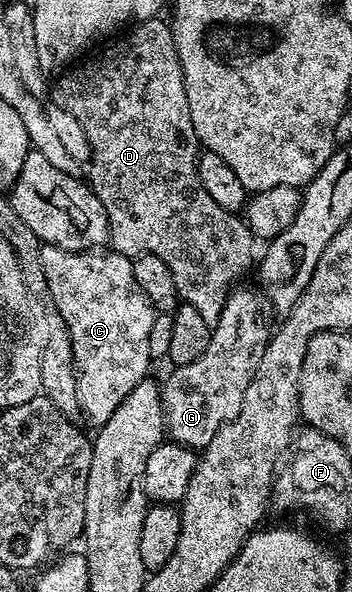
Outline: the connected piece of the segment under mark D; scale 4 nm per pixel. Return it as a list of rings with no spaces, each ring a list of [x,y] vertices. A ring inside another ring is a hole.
[[[163,18],[140,20],[131,30],[120,40],[112,39],[112,44],[96,56],[88,55],[82,62],[68,67],[56,84],[54,81],[49,96],[55,99],[54,107],[65,110],[84,127],[91,146],[85,176],[101,206],[105,206],[110,247],[132,258],[145,254],[161,258],[173,270],[180,301],[193,306],[207,324],[214,326],[221,318],[221,310],[225,310],[225,302],[242,281],[239,279],[246,274],[251,259],[252,264],[256,259],[257,237],[251,233],[246,219],[217,206],[209,198],[209,190],[201,186],[201,145],[193,130],[193,118],[189,118],[189,98],[185,94],[170,23]]]

